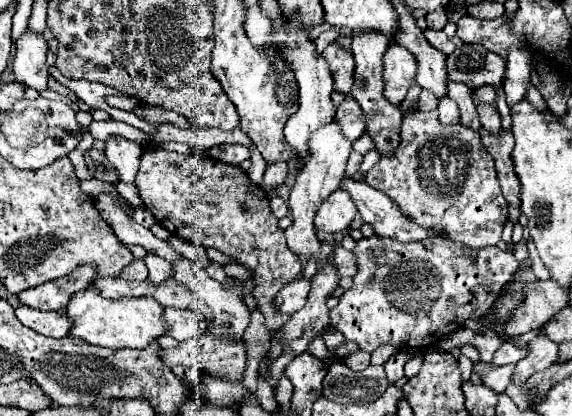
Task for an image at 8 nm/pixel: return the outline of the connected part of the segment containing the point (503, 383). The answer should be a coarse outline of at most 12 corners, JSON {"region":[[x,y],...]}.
{"region":[[473,364],[482,385],[500,395],[512,381],[514,365]]}

